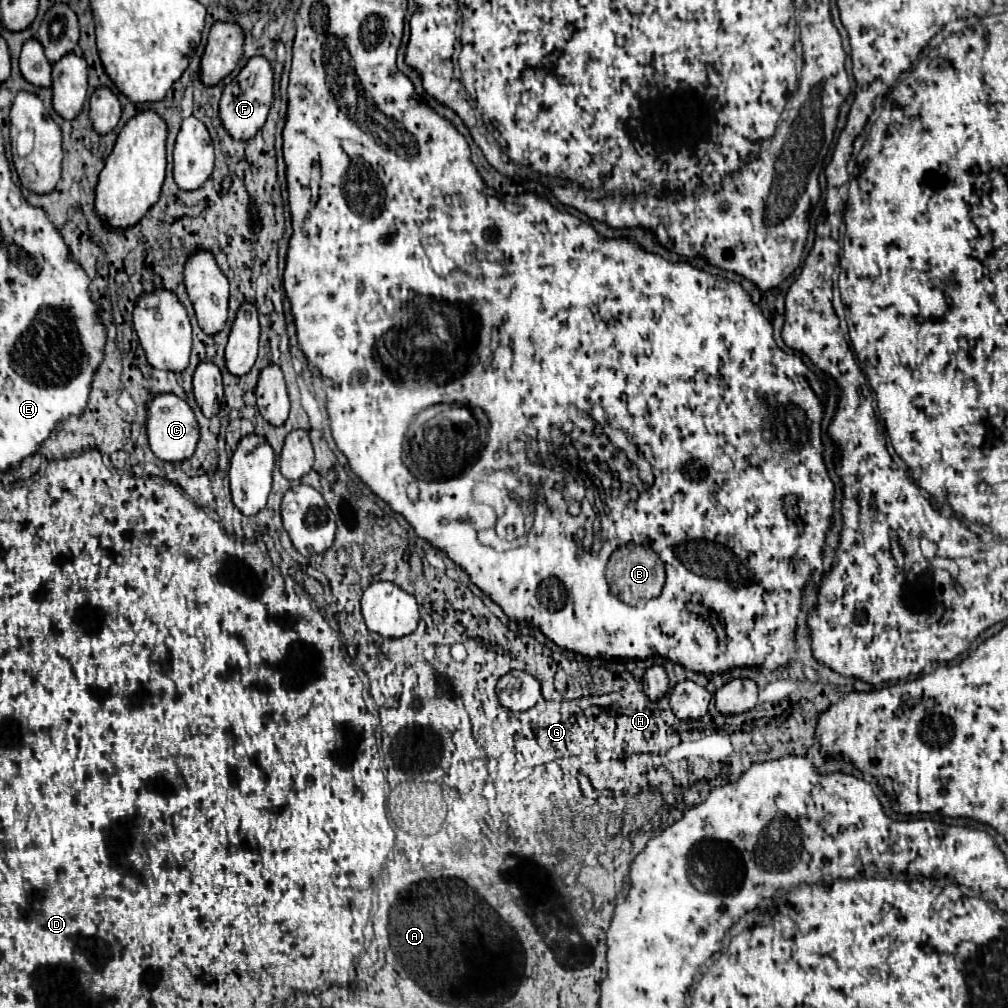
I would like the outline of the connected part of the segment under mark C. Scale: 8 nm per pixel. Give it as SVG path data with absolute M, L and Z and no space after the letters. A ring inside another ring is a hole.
M158 394L148 402L148 410L148 440L152 452L166 462L180 462L190 458L200 440L200 426L188 402L176 394Z

